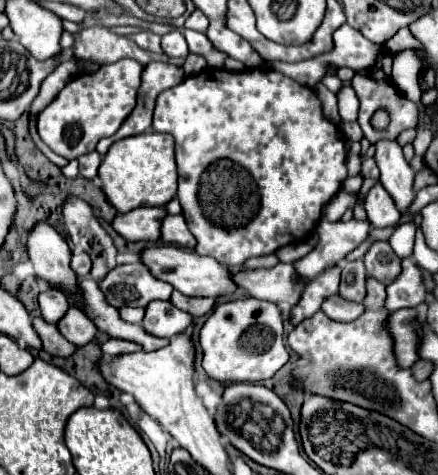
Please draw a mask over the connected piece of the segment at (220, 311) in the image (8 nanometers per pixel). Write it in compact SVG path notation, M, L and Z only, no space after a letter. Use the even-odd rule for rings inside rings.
M252 297L226 301L214 307L200 331L204 351L202 367L206 375L220 383L258 383L272 379L288 361L288 351L282 339L282 313L274 303Z

